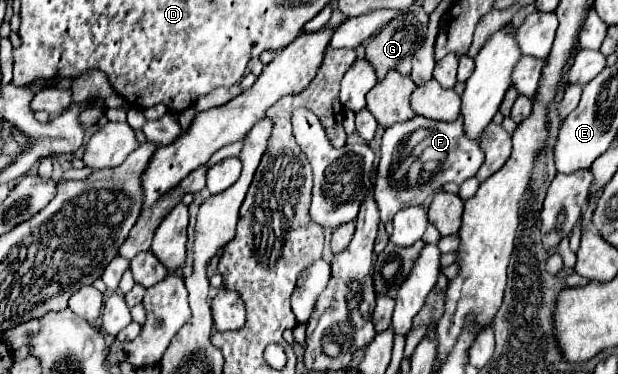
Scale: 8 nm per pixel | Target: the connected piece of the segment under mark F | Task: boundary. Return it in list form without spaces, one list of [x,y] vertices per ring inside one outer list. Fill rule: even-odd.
[[[414,116],[408,122],[386,128],[380,144],[380,164],[374,176],[374,200],[380,210],[380,220],[390,222],[398,210],[424,204],[444,184],[474,176],[482,160],[480,140],[466,136],[462,116],[454,122],[432,122],[424,116]]]

